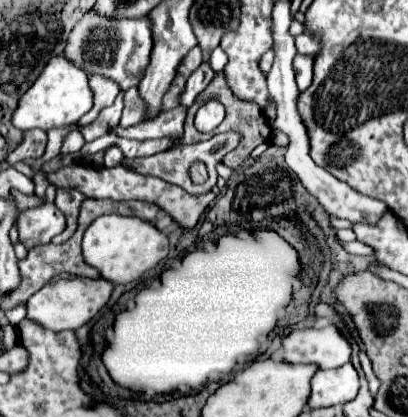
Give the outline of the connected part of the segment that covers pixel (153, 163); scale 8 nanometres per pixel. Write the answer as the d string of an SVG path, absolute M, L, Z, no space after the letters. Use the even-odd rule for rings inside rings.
M238 132L216 134L216 136L212 136L210 140L196 142L196 144L182 144L180 147L170 148L164 152L160 152L156 154L156 156L134 158L134 160L128 160L128 158L124 158L120 164L122 164L124 168L128 168L128 170L134 170L134 172L138 172L138 174L144 174L144 176L156 176L156 178L162 178L164 182L176 184L176 186L184 188L188 194L192 194L192 196L200 196L200 194L206 194L206 192L210 192L210 190L216 186L216 178L218 178L216 164L220 164L220 162L224 160L224 156L226 156L228 152L232 152L232 150L234 150L234 148L240 144L240 138L242 138L242 136L240 136ZM220 142L224 142L226 146L224 146L220 152L212 154L212 148L214 148L216 144L220 144ZM194 162L204 162L204 164L206 164L206 168L208 168L208 180L206 180L204 184L194 184L194 182L190 180L190 166L192 166Z

